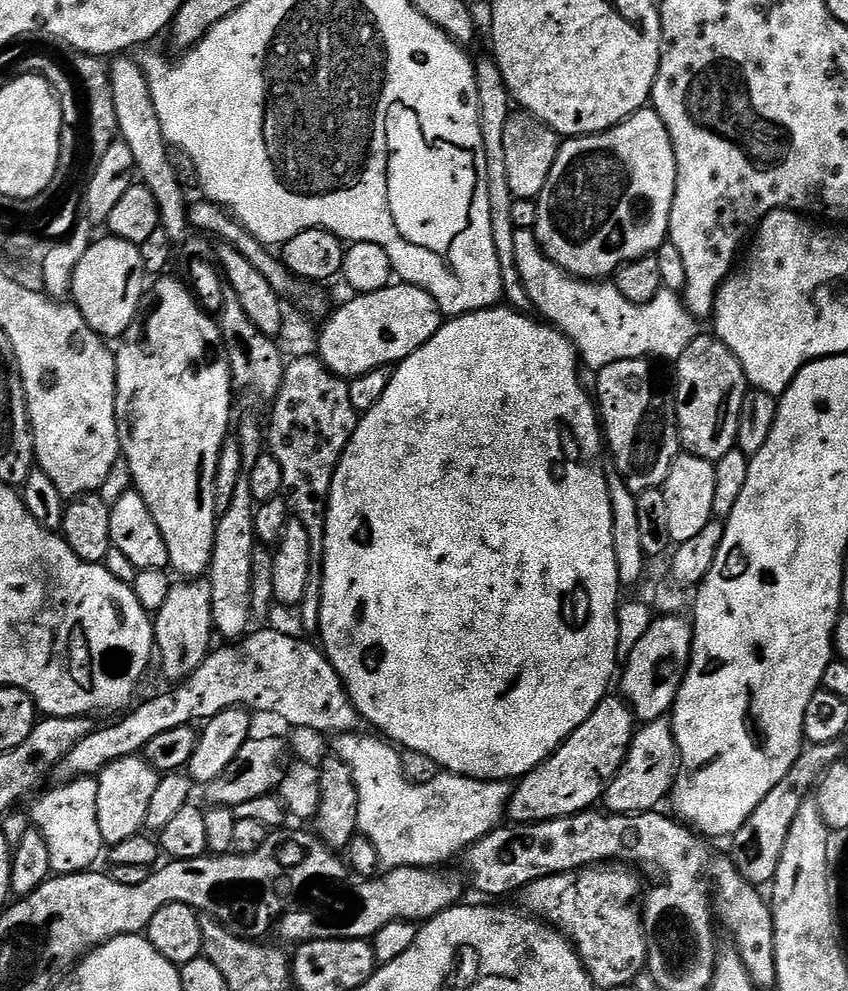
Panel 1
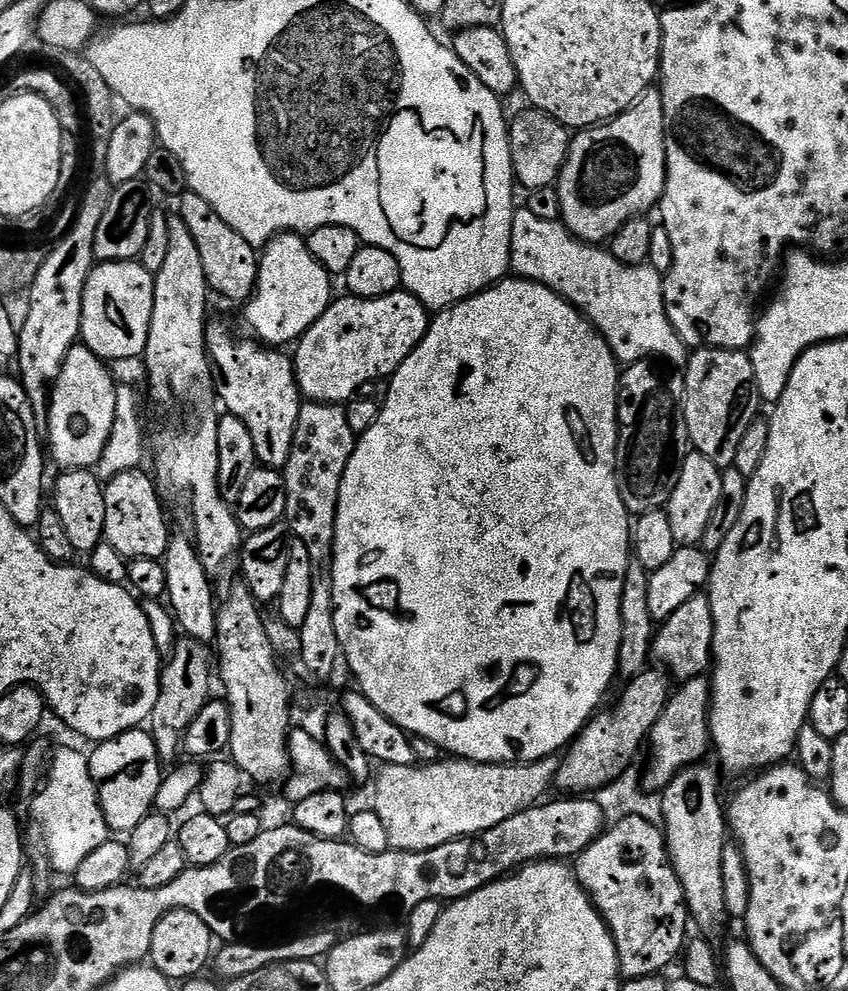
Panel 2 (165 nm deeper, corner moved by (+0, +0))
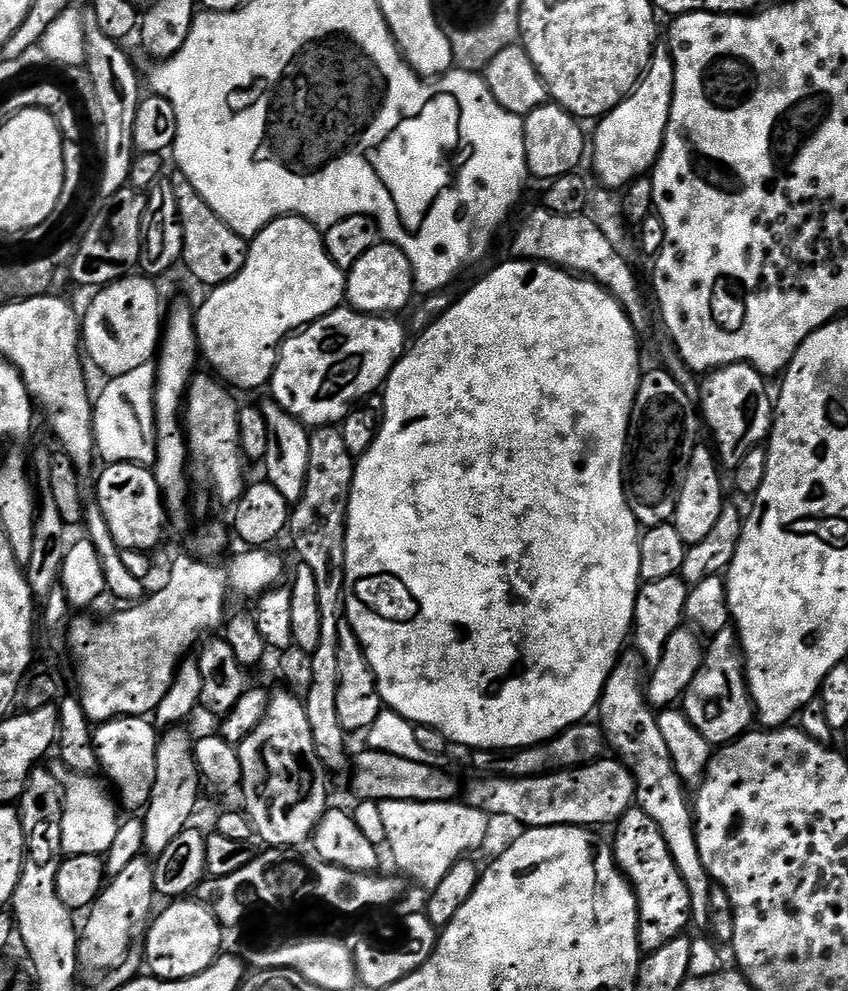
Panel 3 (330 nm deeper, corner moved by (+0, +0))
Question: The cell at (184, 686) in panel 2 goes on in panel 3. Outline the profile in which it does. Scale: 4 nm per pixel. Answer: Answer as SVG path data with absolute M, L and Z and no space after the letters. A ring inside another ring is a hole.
M172 726L168 732L159 737L156 745L158 770L154 774L154 790L152 801L143 813L145 842L143 851L155 858L182 834L182 830L193 823L192 815L196 812L196 803L200 800L200 784L202 777L196 765L196 746L194 736L187 732L187 727Z

